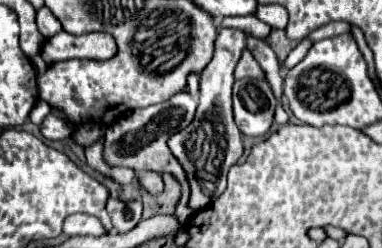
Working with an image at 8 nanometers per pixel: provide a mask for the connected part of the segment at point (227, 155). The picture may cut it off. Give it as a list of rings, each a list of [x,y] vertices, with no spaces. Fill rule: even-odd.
[[[218,29],[214,57],[200,73],[200,105],[194,121],[174,137],[168,147],[182,163],[190,181],[190,207],[204,209],[226,191],[228,169],[242,157],[242,135],[232,117],[232,83],[234,69],[246,47],[246,33],[240,29]]]

